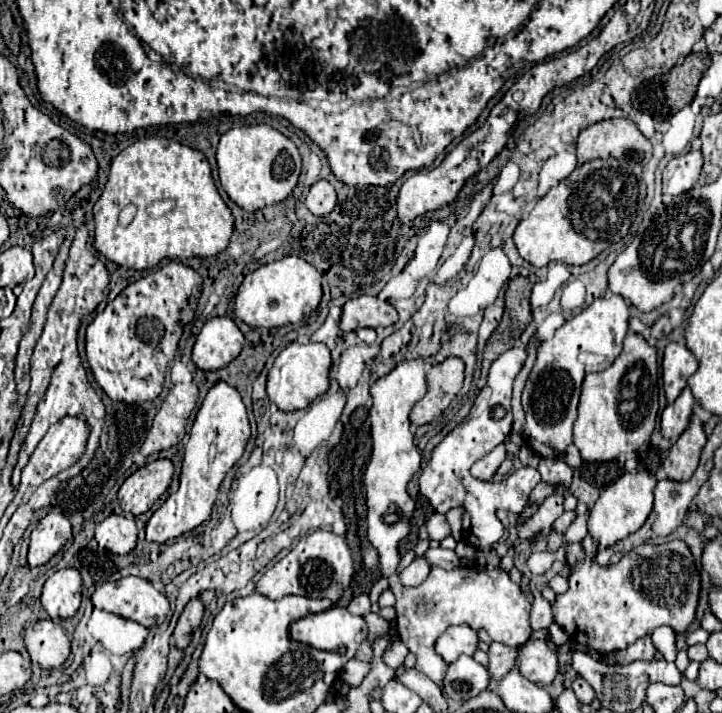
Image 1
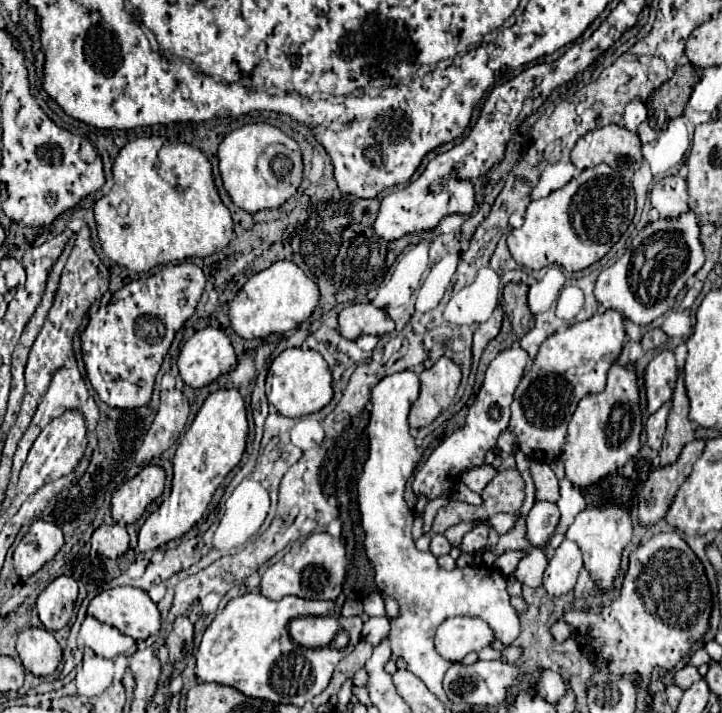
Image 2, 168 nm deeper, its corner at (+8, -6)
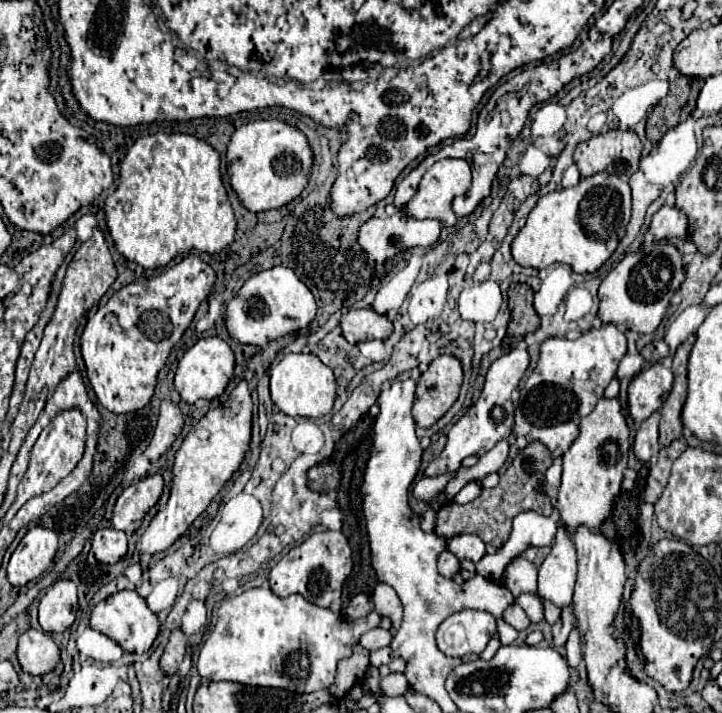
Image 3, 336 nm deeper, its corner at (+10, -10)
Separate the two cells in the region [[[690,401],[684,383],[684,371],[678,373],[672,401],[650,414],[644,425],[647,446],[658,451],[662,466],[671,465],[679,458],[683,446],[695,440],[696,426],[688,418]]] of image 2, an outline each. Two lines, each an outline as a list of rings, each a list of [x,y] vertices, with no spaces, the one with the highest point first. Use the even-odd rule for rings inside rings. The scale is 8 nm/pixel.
[[[681,371],[678,373],[672,396],[672,407],[666,420],[666,434],[658,451],[660,467],[676,462],[683,446],[696,439],[696,426],[688,418],[689,409],[690,401],[684,383],[684,371]]]
[[[672,401],[665,402],[657,412],[650,414],[649,420],[644,425],[647,446],[654,451],[660,451],[662,446],[662,440],[666,434],[666,420],[671,407]]]

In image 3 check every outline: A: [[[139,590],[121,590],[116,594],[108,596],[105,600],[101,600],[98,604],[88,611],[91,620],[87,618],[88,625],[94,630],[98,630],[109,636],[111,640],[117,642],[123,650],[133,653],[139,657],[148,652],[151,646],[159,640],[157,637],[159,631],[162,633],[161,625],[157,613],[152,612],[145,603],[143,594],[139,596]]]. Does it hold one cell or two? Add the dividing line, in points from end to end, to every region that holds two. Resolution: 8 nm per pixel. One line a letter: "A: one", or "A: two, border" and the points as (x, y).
A: one

